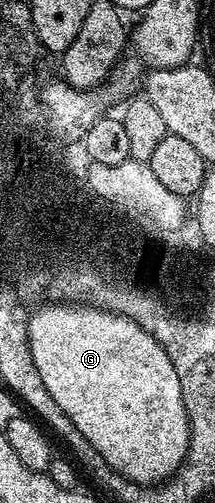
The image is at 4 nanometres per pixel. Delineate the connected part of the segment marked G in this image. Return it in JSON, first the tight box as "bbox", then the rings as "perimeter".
{"bbox":[26,304,190,486],"perimeter":[[[46,304],[36,312],[32,318],[26,319],[27,324],[27,347],[31,349],[33,364],[37,364],[37,372],[41,372],[41,380],[53,396],[57,408],[73,420],[77,432],[81,432],[86,445],[97,448],[101,456],[106,460],[113,469],[121,476],[125,476],[129,482],[139,482],[143,486],[154,486],[162,484],[177,473],[180,466],[187,458],[187,449],[190,440],[190,422],[187,419],[185,404],[182,402],[181,383],[178,380],[177,371],[173,368],[173,363],[169,356],[157,340],[150,334],[143,331],[137,323],[131,322],[124,315],[116,314],[112,310],[96,308],[88,304]]]}

